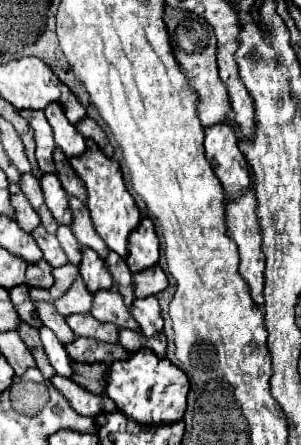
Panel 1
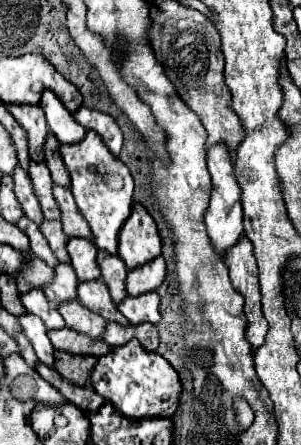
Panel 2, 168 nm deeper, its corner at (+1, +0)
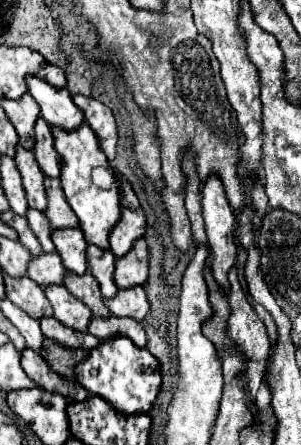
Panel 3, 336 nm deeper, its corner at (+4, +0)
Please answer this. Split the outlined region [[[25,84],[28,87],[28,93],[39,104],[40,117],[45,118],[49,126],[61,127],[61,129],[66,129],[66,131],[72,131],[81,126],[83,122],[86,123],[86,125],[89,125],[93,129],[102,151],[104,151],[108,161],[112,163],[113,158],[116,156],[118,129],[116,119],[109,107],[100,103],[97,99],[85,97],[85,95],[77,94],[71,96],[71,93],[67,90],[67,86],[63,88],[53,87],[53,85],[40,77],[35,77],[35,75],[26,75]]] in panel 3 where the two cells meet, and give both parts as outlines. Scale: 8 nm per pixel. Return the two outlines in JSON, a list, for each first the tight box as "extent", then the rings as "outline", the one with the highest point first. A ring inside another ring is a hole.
[{"extent":[25,75,83,131],"outline":[[[26,75],[25,84],[28,87],[28,93],[39,104],[40,117],[45,118],[49,126],[72,131],[83,124],[83,110],[73,102],[67,86],[53,87],[35,75]]]},{"extent":[72,94,118,163],"outline":[[[77,94],[72,96],[72,99],[77,107],[83,110],[84,123],[93,129],[102,151],[112,163],[118,142],[118,129],[113,112],[97,99],[85,95]]]}]

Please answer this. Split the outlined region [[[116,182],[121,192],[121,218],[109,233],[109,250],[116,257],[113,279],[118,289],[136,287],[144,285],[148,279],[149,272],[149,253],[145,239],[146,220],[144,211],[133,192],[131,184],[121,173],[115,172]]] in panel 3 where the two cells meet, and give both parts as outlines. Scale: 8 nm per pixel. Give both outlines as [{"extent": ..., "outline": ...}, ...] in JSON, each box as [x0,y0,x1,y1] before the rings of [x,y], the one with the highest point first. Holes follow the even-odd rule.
[{"extent":[109,173,146,258],"outline":[[[121,173],[114,174],[121,192],[121,218],[109,233],[109,250],[119,258],[129,251],[136,239],[142,239],[145,236],[146,220],[131,184]]]},{"extent":[113,239,148,289],"outline":[[[136,239],[125,255],[116,258],[113,279],[118,289],[144,285],[148,279],[148,260],[145,239]]]}]

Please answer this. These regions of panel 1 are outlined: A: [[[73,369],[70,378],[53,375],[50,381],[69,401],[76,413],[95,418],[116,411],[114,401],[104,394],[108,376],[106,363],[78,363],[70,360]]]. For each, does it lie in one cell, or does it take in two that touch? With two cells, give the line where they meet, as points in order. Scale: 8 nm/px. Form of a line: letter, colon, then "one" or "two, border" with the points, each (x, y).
A: two, border (69, 378), (93, 393), (103, 394)

